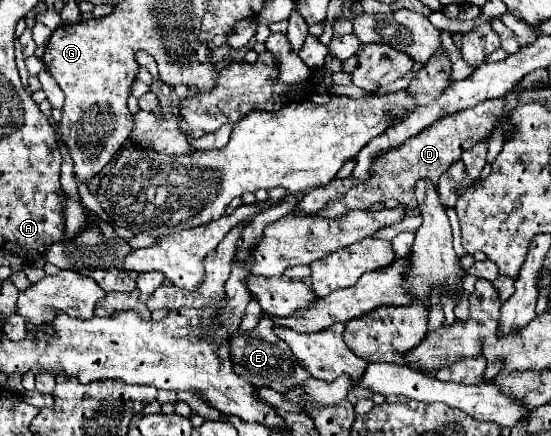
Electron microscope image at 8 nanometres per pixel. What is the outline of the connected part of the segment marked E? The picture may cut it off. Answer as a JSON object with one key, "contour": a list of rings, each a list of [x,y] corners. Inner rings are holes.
{"contour":[[[262,314],[258,320],[258,326],[250,332],[238,328],[238,332],[228,342],[230,342],[230,360],[234,366],[234,372],[240,378],[248,380],[258,390],[272,388],[276,392],[288,392],[290,388],[310,378],[310,374],[298,364],[290,346],[272,334],[272,318],[268,314]]]}

